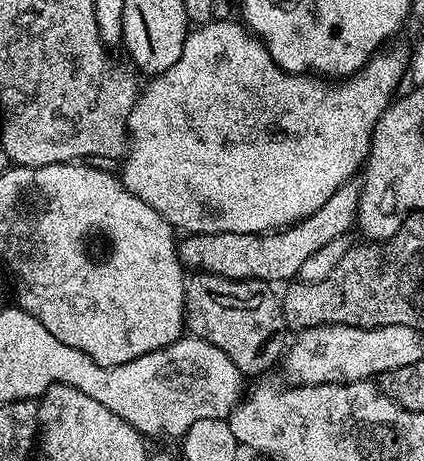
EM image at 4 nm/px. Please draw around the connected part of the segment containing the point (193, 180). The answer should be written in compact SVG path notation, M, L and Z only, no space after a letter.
M214 20L198 25L190 29L185 37L183 52L179 52L179 60L167 68L167 72L158 74L148 79L149 87L142 89L137 96L137 103L131 108L129 117L129 137L131 149L124 155L120 163L119 177L121 183L128 188L143 204L151 204L163 220L173 225L174 231L190 234L218 234L219 232L239 232L240 234L268 234L276 232L284 227L293 225L294 222L301 222L307 216L311 216L344 182L350 181L353 174L362 169L365 159L369 157L373 129L383 116L383 112L398 97L397 85L407 74L407 54L401 50L382 49L369 59L369 63L358 70L357 73L349 75L330 84L312 73L287 74L267 52L267 48L261 43L260 38L250 34L248 29L240 21L220 22Z

